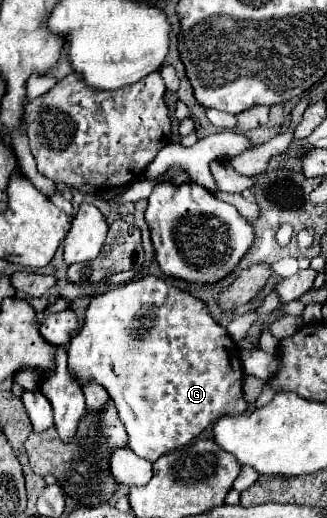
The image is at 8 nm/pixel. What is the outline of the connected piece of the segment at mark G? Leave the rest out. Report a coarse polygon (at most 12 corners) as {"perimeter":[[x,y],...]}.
{"perimeter":[[153,275],[67,355],[147,461],[247,411],[235,341]]}

